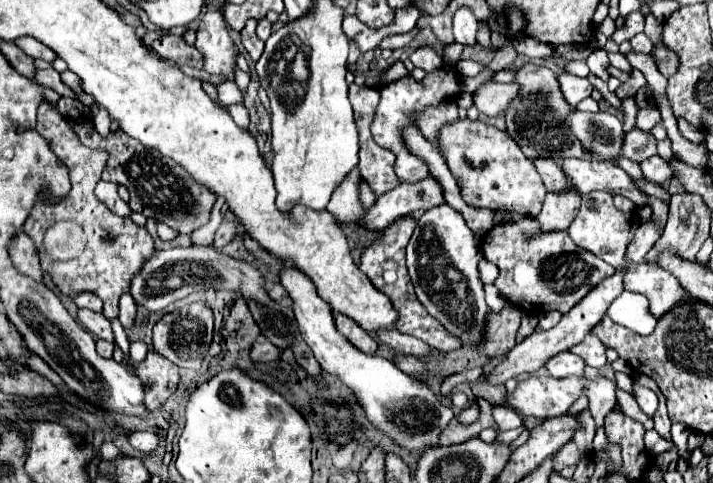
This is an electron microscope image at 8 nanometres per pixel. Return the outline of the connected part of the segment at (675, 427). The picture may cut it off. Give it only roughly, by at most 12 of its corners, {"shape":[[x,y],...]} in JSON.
{"shape":[[672,423],[672,441],[680,459],[690,463],[690,427]]}

